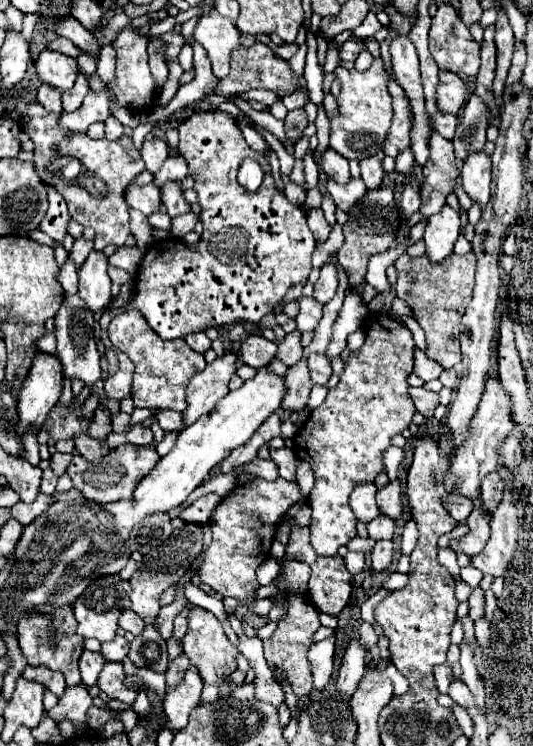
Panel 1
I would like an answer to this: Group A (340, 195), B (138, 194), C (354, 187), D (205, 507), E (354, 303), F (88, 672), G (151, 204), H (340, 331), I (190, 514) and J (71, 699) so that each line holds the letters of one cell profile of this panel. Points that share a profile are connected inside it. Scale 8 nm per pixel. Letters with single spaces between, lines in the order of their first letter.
A C
B G
D I
E H
F
J

